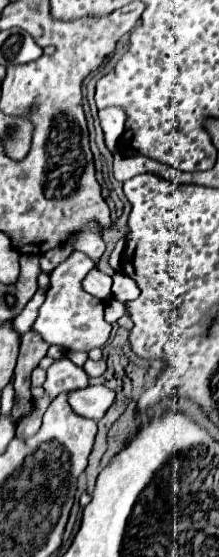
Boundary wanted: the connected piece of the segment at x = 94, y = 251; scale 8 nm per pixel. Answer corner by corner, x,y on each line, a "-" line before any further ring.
82,231
78,243
74,245
74,249
88,253
88,257
92,257
92,259
100,259
104,253
104,241
102,241
102,237
98,233

